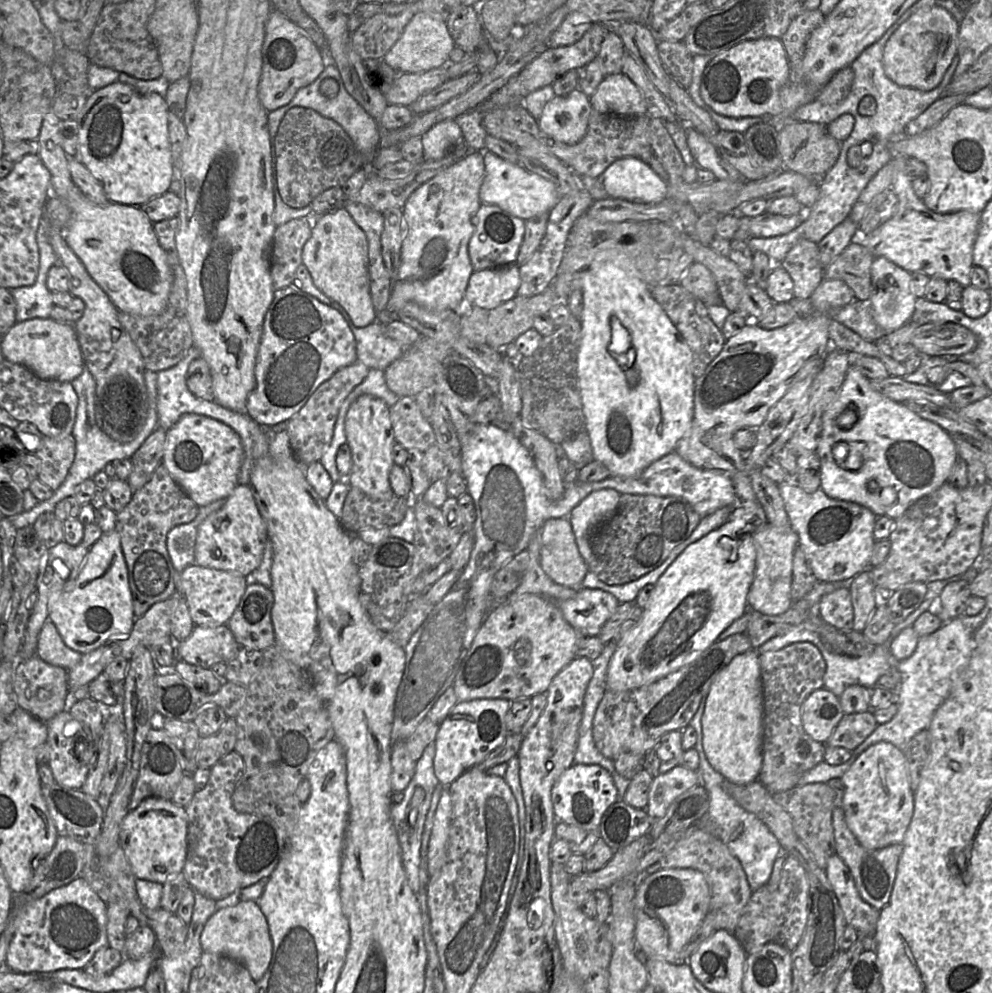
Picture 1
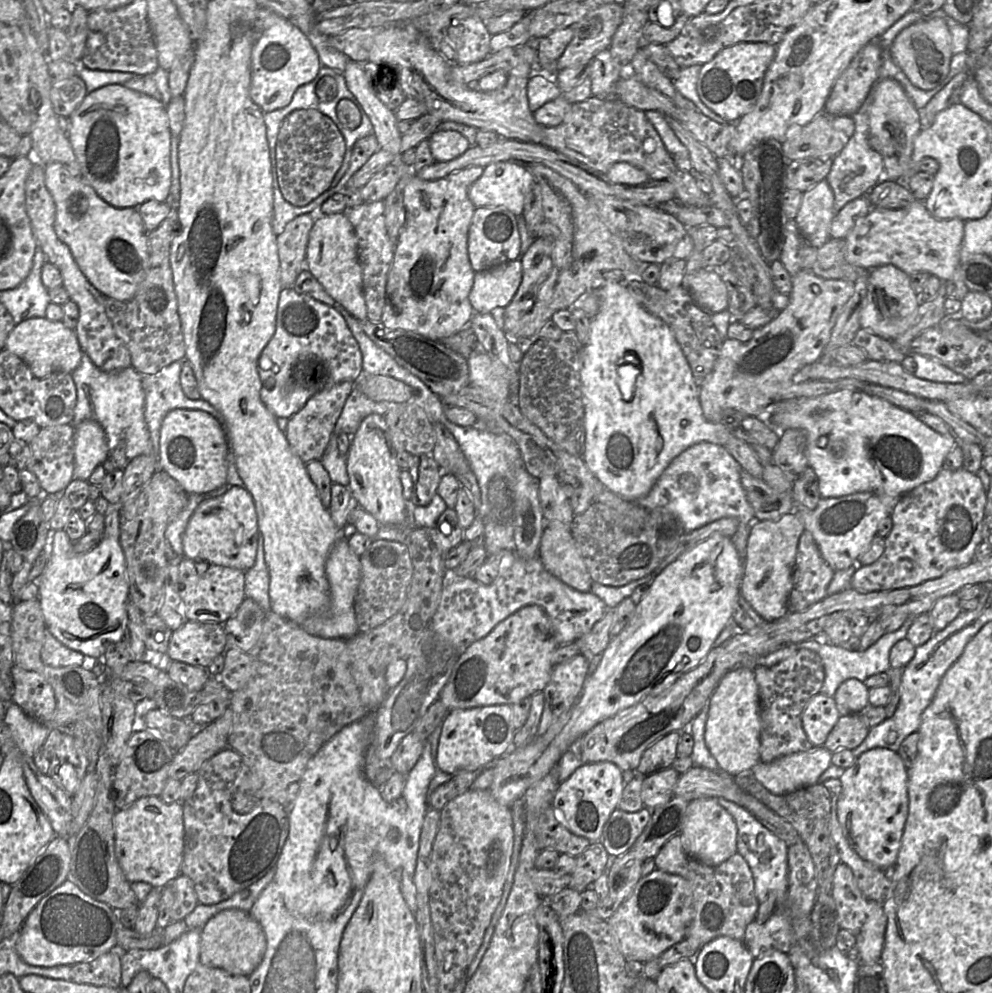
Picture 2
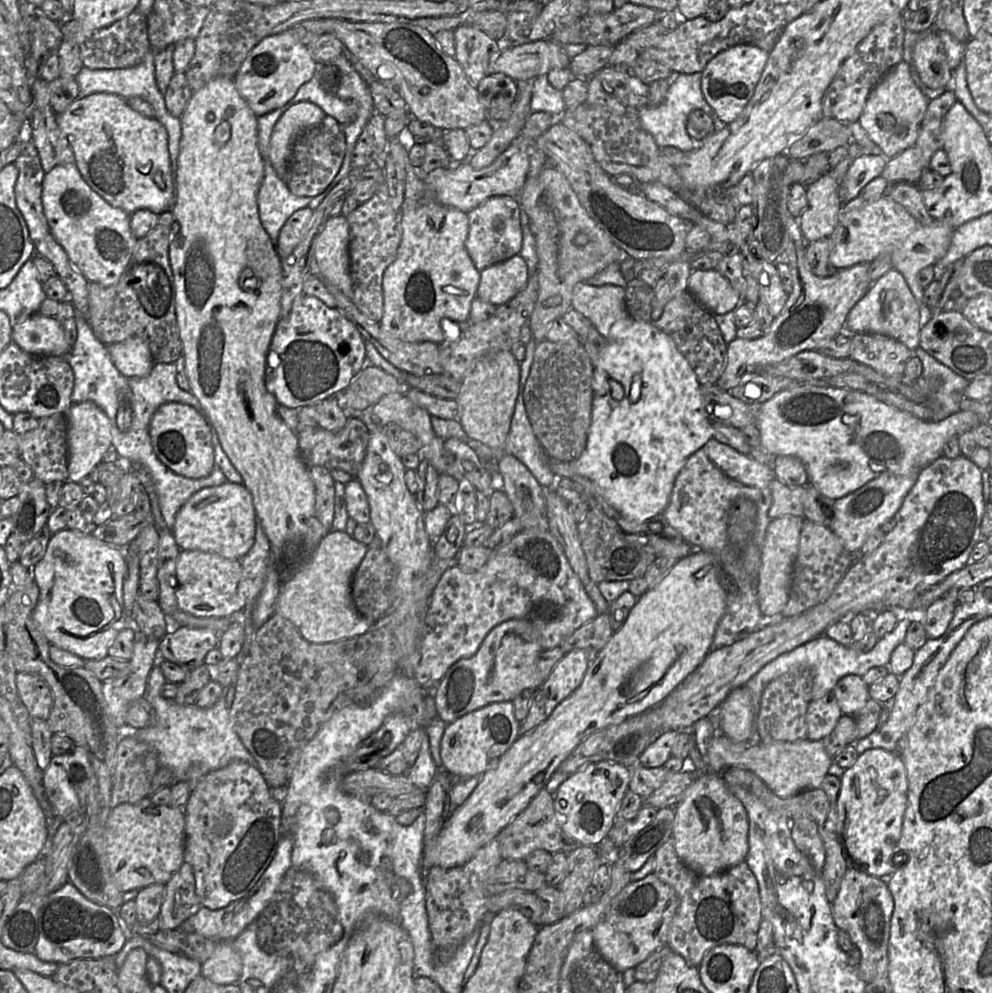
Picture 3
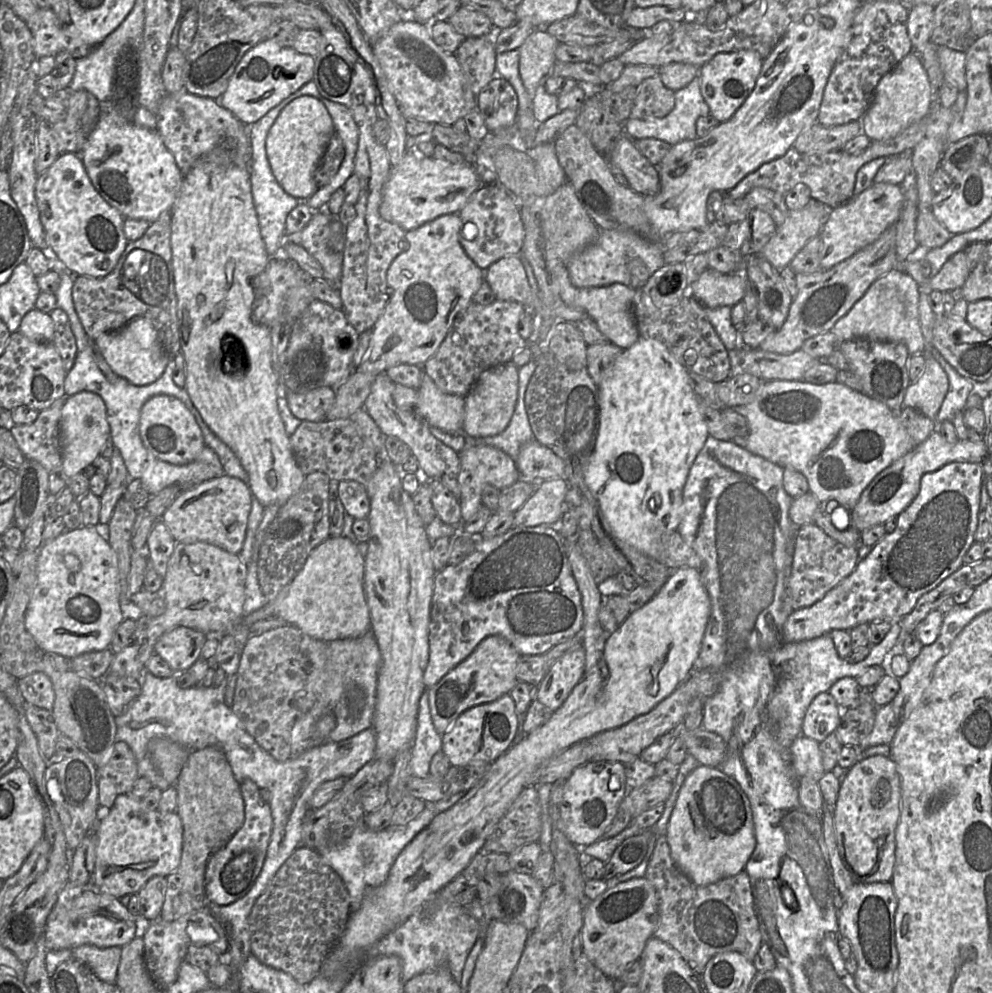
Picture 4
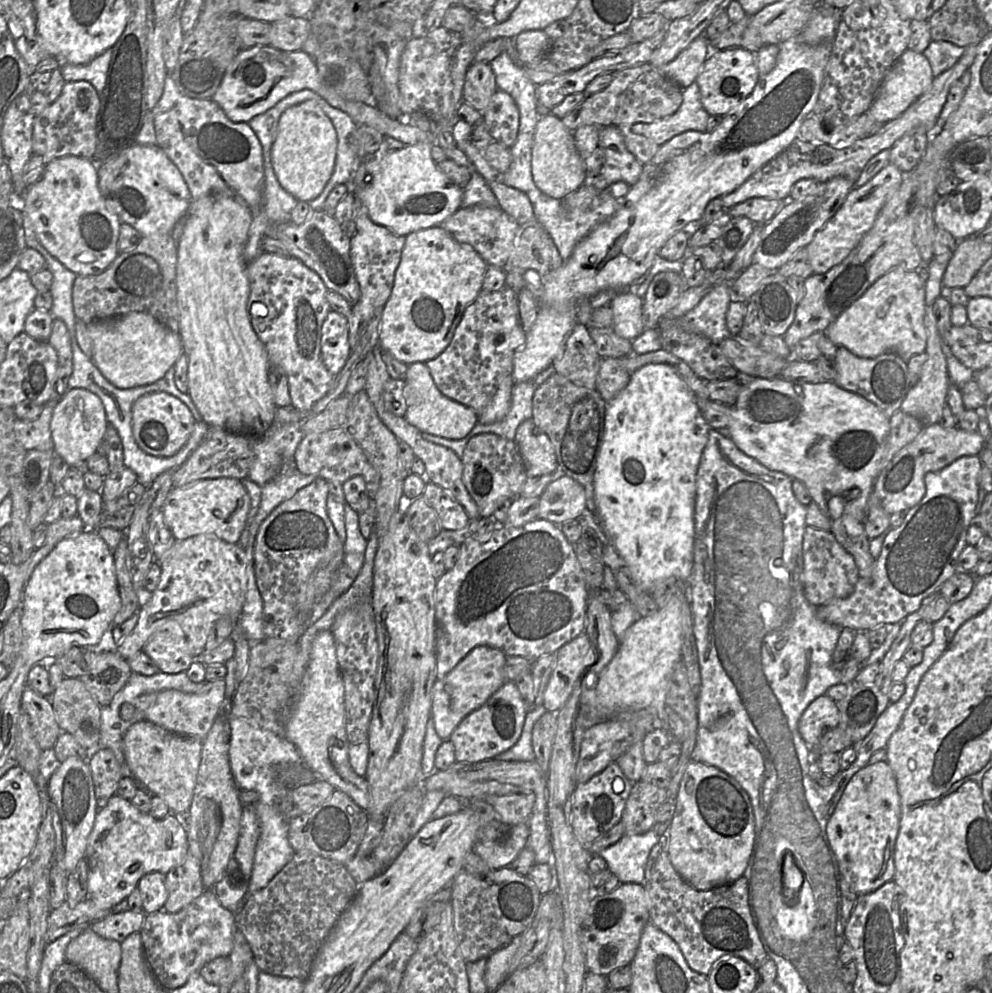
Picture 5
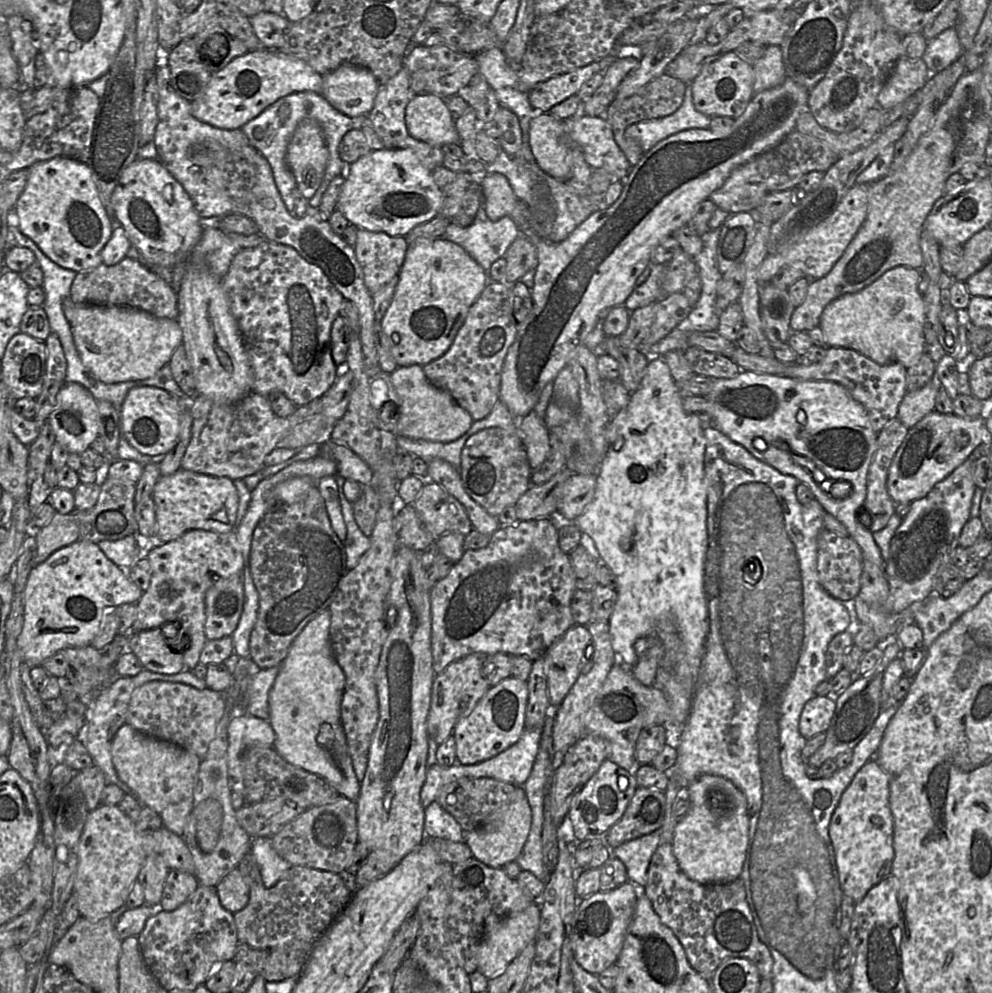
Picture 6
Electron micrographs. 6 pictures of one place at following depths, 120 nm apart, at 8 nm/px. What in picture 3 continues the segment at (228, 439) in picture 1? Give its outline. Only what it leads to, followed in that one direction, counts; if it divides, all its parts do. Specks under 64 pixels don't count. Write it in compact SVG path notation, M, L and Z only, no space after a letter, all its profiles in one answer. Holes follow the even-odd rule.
M167 402L159 406L150 420L149 435L154 453L171 471L195 479L211 473L215 465L211 426L190 405Z

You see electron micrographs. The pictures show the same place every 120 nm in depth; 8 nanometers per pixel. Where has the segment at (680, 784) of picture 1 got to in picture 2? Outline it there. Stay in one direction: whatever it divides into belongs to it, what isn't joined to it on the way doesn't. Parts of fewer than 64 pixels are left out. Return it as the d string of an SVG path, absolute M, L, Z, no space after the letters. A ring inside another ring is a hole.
M672 767L644 776L641 789L644 807L655 809L671 800L679 776Z

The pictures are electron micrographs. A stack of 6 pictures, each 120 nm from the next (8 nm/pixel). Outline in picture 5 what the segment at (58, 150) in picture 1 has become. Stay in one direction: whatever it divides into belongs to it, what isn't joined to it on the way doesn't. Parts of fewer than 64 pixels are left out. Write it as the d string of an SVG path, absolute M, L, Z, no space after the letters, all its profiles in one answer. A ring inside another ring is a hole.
M73 155L53 159L46 164L40 179L24 192L20 205L25 223L33 230L43 247L77 276L100 274L117 257L121 221L100 193L97 166L91 160Z

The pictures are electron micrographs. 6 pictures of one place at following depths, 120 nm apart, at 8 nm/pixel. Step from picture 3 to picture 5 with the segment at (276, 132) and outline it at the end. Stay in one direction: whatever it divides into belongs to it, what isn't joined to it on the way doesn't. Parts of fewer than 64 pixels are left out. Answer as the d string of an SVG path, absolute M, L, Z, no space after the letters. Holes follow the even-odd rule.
M313 100L287 108L280 116L271 148L271 163L280 185L297 201L311 201L324 189L336 159L337 134L331 120Z

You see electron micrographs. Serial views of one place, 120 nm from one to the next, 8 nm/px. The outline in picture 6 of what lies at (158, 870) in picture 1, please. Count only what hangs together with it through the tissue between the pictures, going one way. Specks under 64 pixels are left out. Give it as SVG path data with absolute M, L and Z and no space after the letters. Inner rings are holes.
M99 805L90 811L78 843L78 867L73 886L80 917L96 921L109 916L124 905L146 858L154 853L163 857L170 870L195 875L194 861L182 836L176 835L164 826L152 832L139 832L136 830L135 822L118 805Z

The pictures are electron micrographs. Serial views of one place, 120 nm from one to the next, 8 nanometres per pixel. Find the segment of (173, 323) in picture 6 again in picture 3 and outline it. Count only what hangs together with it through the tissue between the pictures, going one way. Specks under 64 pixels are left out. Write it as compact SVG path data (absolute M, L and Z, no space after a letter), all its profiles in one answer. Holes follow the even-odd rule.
M140 337L106 346L113 364L127 378L145 377L154 366L148 344Z

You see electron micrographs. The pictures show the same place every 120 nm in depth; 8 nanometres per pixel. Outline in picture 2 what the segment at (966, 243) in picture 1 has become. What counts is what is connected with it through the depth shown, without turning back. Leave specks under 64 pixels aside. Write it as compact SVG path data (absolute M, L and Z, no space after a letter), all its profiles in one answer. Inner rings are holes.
M892 78L878 80L872 87L872 103L868 110L870 137L877 138L884 162L882 180L898 181L911 162L914 139L922 129L920 113L902 85ZM913 200L901 209L872 208L869 213L859 218L845 237L845 259L848 263L872 270L882 265L891 264L911 276L916 272L927 272L944 282L954 282L958 289L960 302L969 292L961 278L960 249L964 236L964 222L961 219L937 219L920 200Z

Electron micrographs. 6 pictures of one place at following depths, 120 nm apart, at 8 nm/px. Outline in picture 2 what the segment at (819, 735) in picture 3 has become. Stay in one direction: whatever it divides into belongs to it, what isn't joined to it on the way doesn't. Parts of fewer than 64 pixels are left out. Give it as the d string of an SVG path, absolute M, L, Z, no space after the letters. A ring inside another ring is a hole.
M817 693L802 712L802 726L814 747L823 746L840 717L834 697Z

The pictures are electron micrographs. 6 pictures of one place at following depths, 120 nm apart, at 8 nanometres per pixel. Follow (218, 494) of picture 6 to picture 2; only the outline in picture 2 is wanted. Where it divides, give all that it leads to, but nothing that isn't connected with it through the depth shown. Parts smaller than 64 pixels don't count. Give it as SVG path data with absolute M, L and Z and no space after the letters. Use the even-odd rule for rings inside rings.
M231 486L223 495L202 501L192 513L182 537L183 555L193 561L246 571L253 566L259 527L254 500L246 488Z

